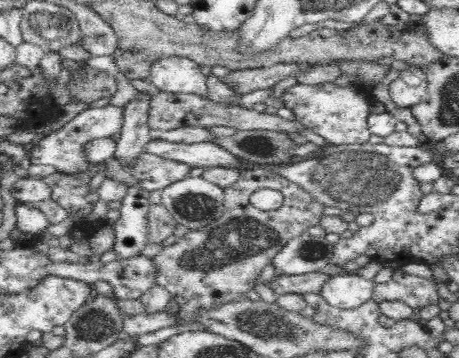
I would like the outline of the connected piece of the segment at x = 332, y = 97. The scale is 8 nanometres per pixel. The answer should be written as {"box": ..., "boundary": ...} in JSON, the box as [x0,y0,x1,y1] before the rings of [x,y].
{"box":[282,82,372,145],"boundary":[[[330,82],[318,85],[299,83],[286,89],[282,99],[285,107],[296,114],[295,120],[320,134],[330,145],[353,145],[368,143],[371,137],[371,130],[367,125],[372,104],[370,91],[360,84],[343,88]]]}

